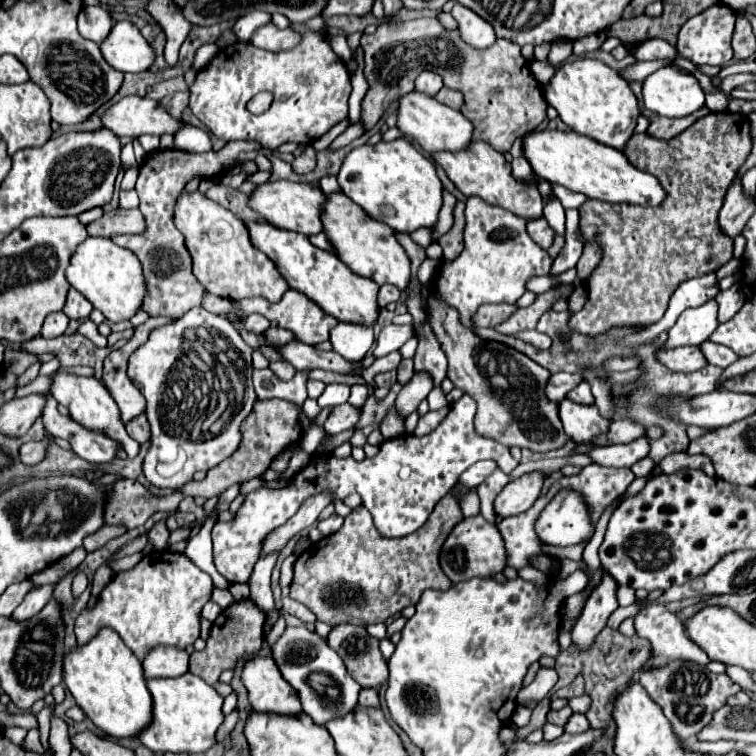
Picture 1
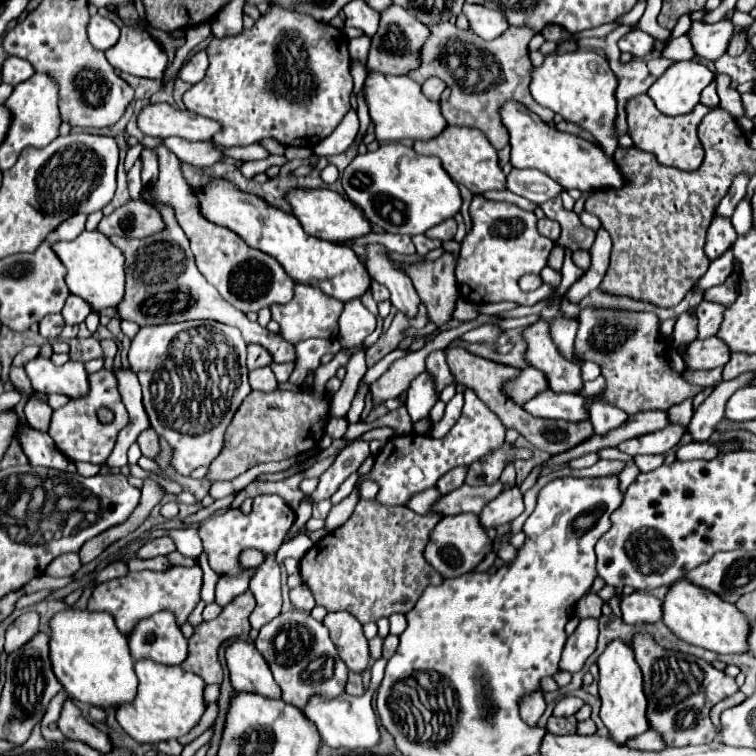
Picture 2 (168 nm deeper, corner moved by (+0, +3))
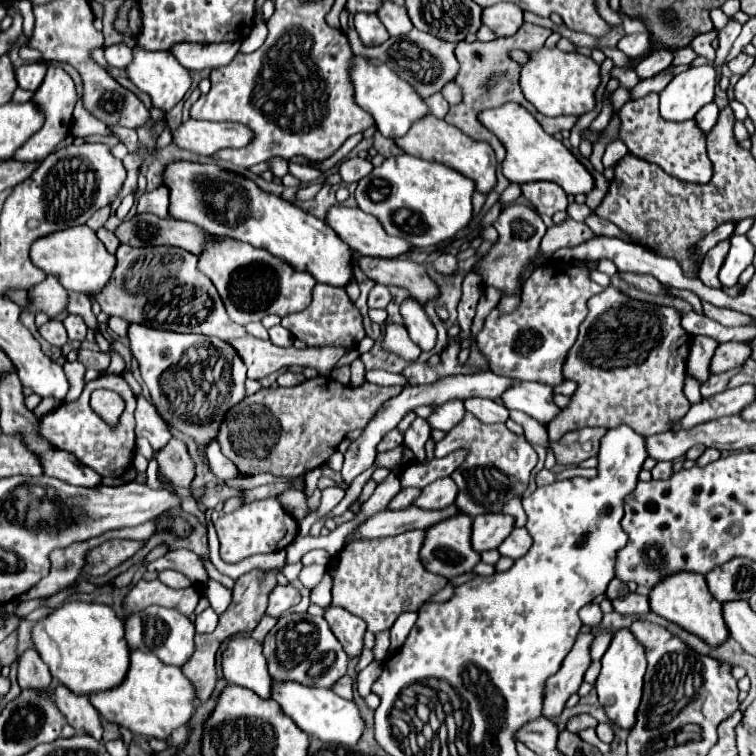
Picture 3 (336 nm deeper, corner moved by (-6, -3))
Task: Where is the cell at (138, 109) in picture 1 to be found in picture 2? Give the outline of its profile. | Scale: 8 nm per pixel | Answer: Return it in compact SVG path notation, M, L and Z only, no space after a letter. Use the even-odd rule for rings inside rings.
M149 104L139 114L139 128L157 138L179 136L189 142L211 140L215 132L221 130L221 124L205 116L193 114L189 110L179 110L169 104Z

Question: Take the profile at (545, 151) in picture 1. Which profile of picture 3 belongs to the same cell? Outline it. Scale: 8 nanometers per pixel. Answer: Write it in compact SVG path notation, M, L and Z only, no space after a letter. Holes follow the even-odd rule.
M503 104L499 108L485 110L479 120L485 128L489 128L507 148L507 156L503 160L503 174L517 184L531 180L551 180L557 182L567 194L589 194L595 188L595 180L589 170L571 154L569 148L561 140L549 136L535 116L523 108L521 104Z

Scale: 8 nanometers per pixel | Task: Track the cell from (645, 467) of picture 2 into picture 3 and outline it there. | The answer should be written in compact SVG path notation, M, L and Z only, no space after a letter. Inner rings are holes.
M657 462L655 468L651 470L655 480L667 480L673 474L673 464L671 462Z

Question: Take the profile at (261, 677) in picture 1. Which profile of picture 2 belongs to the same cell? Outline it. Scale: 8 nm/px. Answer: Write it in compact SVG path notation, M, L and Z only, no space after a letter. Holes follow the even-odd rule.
M237 640L229 644L225 650L225 662L231 686L237 692L257 692L265 698L281 698L281 690L253 642Z

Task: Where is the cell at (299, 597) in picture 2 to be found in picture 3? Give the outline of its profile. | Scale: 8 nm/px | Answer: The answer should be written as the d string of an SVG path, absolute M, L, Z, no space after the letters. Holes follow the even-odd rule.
M329 564L329 570L325 572L323 580L311 590L311 596L309 596L311 604L319 604L323 608L327 608L331 604L331 574L333 574L333 570L331 570L331 564Z

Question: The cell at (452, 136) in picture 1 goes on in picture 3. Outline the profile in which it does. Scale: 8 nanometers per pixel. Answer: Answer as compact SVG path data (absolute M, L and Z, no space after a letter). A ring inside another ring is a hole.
M357 56L351 76L353 76L353 86L355 86L355 102L359 102L359 106L375 118L377 130L385 138L397 140L405 136L415 122L419 122L421 118L429 114L429 108L425 100L419 96L419 92L409 82L399 78L393 70L389 70L389 66L383 66L383 62L365 60Z

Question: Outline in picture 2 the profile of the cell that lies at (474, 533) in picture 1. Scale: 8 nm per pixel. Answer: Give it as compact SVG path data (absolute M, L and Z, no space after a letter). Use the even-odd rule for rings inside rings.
M455 514L445 516L439 520L439 524L429 534L429 544L425 546L425 560L443 576L443 578L455 578L465 572L471 572L491 550L491 540L487 538L483 526L479 524L479 518L473 514Z

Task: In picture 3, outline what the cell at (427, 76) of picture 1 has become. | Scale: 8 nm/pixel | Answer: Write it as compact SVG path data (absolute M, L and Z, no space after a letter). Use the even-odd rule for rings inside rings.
M441 92L429 96L425 102L427 102L427 106L429 106L429 110L431 110L433 116L437 116L437 118L445 118L445 114L447 114L447 110L449 110L449 104L447 104L447 100L443 98Z

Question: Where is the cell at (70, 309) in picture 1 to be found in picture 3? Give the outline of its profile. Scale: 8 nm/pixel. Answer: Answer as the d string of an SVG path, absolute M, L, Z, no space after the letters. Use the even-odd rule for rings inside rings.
M69 314L65 320L63 320L65 328L67 328L67 334L69 334L69 340L83 340L85 334L87 334L87 324L85 320L79 316L79 314Z

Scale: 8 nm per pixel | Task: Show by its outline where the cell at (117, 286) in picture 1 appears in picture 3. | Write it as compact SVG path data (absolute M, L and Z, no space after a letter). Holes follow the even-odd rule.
M73 226L37 240L31 246L31 260L47 274L57 274L67 290L81 292L91 298L109 284L117 266L115 254L111 254L105 244L95 236L95 232L87 226Z

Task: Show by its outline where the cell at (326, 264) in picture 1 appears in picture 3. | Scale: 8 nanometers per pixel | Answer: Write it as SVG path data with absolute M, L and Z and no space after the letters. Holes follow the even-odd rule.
M175 162L165 172L165 186L171 192L171 216L197 224L213 236L229 236L263 248L285 260L295 270L309 272L317 282L347 288L355 276L351 248L337 238L327 224L291 202L259 190L249 178L221 170L217 164Z

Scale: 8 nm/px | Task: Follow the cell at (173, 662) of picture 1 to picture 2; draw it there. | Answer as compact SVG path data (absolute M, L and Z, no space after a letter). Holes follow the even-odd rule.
M157 612L145 620L139 620L137 628L129 634L129 648L135 660L151 658L159 664L169 664L169 666L177 666L187 658L187 638L183 636L171 612Z

